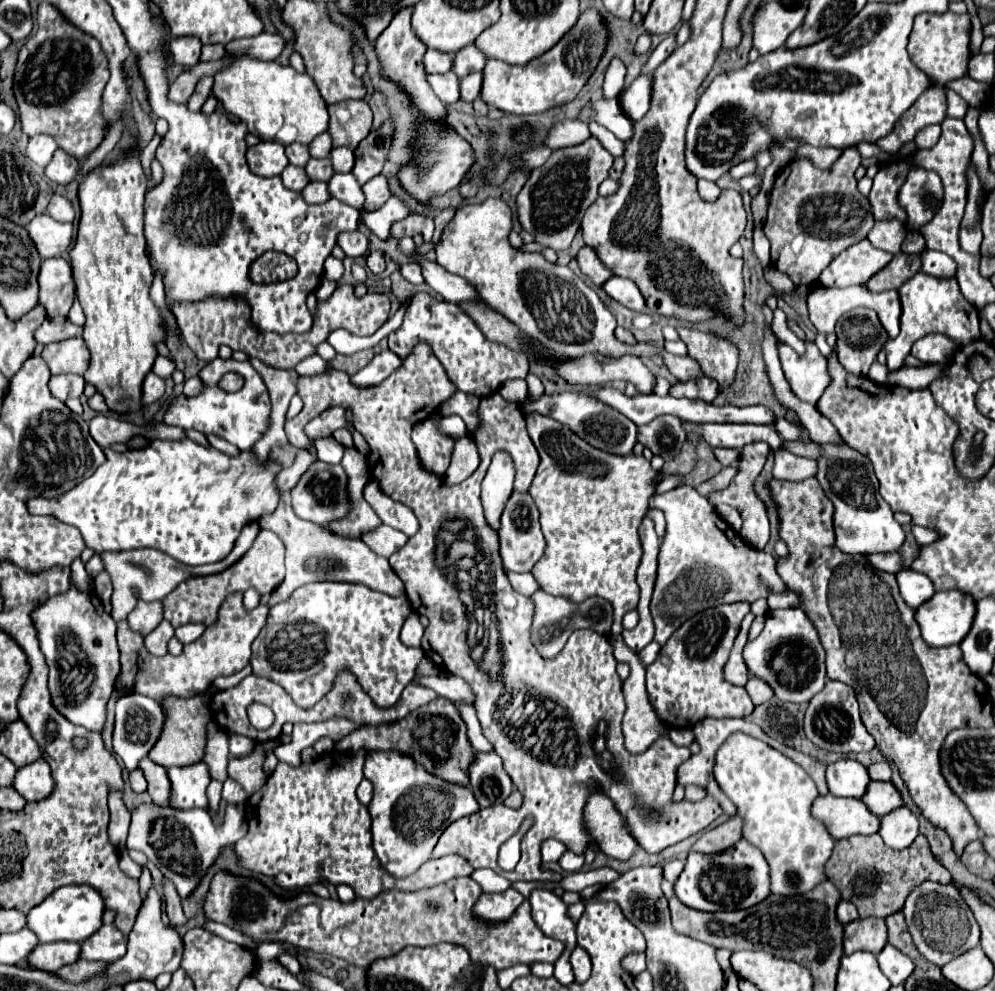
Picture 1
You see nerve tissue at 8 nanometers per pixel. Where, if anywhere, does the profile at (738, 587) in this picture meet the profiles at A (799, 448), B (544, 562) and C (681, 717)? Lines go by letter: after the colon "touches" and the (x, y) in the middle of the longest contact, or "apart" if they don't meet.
A: apart
B: touches (648, 498)
C: touches (700, 612)

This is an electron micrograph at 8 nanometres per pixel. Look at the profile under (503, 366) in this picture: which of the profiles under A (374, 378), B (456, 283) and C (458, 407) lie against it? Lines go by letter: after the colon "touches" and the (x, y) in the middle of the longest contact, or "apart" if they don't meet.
A: touches (395, 353)
B: touches (445, 299)
C: touches (469, 393)

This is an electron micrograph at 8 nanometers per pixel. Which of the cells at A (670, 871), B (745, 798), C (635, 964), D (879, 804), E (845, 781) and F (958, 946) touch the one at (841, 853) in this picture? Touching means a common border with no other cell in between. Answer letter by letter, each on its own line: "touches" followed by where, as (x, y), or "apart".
A: apart
B: touches (828, 860)
C: apart
D: apart
E: apart
F: touches (920, 883)

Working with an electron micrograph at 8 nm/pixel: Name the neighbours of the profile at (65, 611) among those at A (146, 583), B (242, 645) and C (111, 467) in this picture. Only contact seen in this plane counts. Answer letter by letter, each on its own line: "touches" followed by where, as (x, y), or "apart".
A: touches (113, 619)
B: touches (119, 651)
C: apart

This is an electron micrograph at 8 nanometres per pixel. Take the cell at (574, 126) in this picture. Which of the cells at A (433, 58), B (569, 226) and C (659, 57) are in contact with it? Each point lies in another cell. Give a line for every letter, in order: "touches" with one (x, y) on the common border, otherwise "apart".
A: apart
B: touches (572, 145)
C: apart

